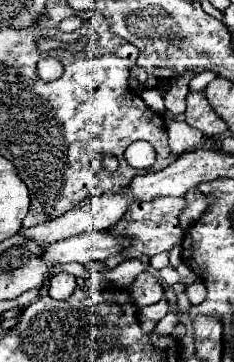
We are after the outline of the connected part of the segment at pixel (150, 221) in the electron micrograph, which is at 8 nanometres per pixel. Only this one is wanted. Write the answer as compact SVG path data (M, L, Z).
M169 197L151 201L151 203L133 203L129 207L129 213L125 213L125 217L113 229L113 233L125 233L125 235L135 237L131 249L127 249L125 255L127 257L139 257L139 255L153 257L157 253L171 251L177 243L181 243L185 231L181 229L177 215L181 213L183 207L185 207L185 199L169 199Z

